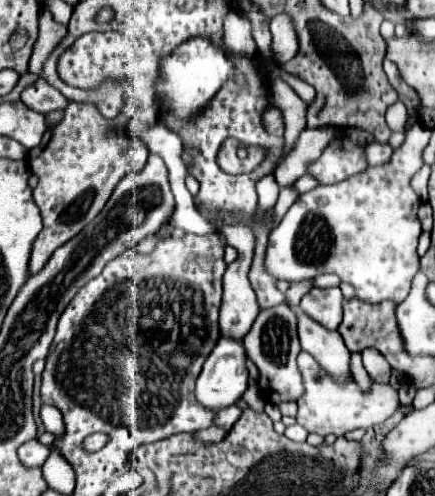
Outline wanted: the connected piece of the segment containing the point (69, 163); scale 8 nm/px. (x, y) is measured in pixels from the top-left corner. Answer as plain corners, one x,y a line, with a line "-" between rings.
69,101
63,119
47,129
43,141
27,153
27,163
39,177
33,199
43,217
43,229
31,249
29,275
39,273
57,247
73,239
99,215
115,185
127,173
143,171
149,151
141,139
133,139
127,133
129,119
127,113
107,119
93,103

